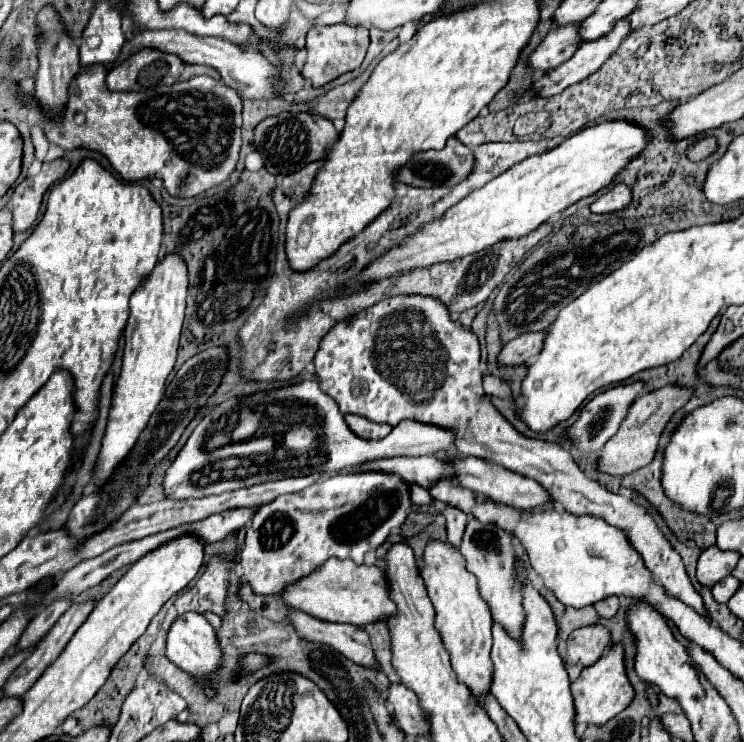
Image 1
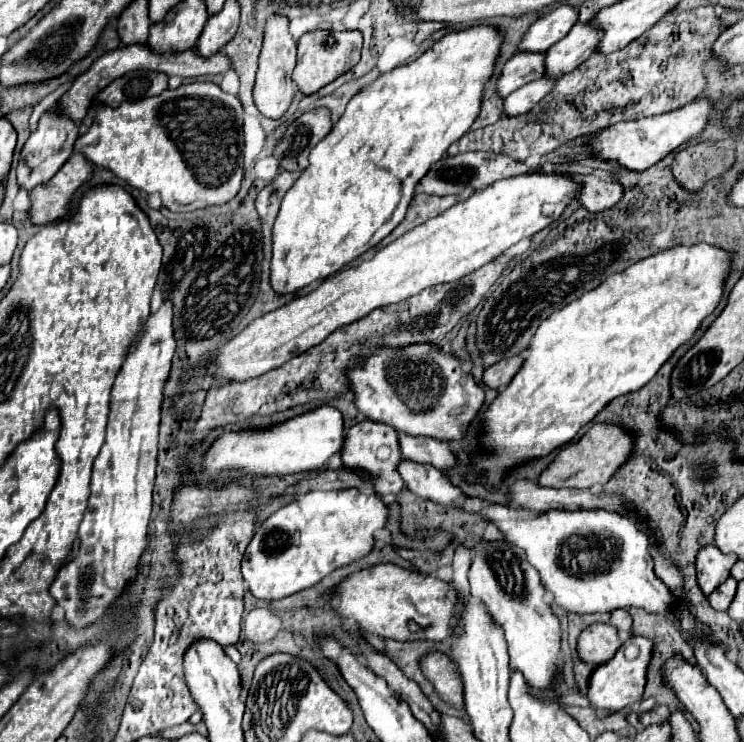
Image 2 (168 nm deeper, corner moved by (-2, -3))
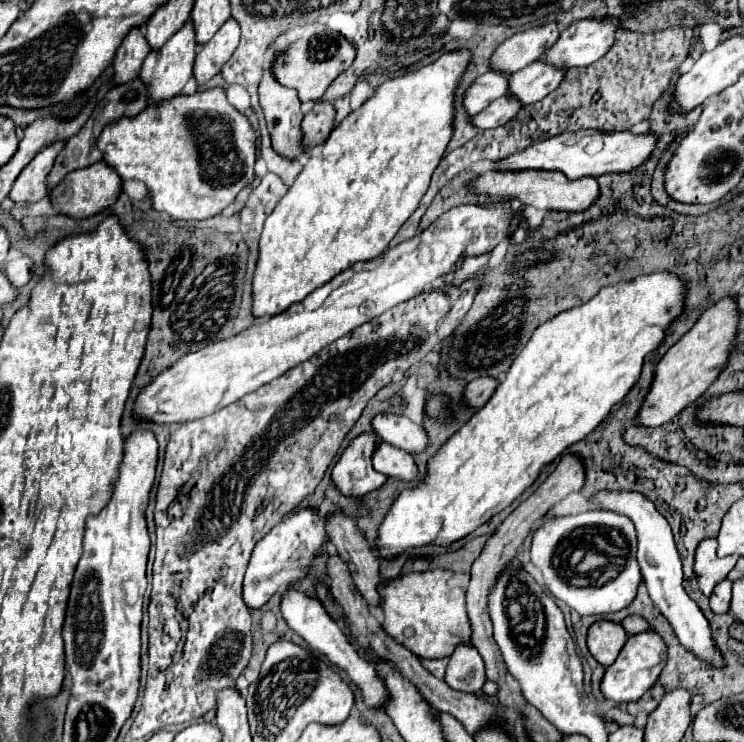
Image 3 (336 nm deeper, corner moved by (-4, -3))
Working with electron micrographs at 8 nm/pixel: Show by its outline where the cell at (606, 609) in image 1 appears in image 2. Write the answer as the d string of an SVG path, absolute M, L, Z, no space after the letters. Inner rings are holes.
M617 609L611 613L611 621L609 621L613 627L617 627L619 631L623 633L631 633L631 625L633 625L633 619L631 615L625 611L625 609Z

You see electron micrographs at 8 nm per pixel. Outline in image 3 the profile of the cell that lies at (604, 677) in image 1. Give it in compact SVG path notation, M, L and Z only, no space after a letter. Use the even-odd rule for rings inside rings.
M649 629L645 633L633 635L623 645L623 649L621 649L619 657L615 659L615 663L605 669L605 675L601 679L601 693L605 695L605 699L611 699L615 703L639 701L653 687L653 683L657 681L665 661L667 661L667 647L655 631Z

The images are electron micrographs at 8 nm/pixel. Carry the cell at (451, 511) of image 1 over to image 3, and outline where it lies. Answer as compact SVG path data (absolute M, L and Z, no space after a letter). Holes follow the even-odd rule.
M471 641L459 643L451 653L445 683L457 691L473 693L481 689L485 681L485 663L477 647Z

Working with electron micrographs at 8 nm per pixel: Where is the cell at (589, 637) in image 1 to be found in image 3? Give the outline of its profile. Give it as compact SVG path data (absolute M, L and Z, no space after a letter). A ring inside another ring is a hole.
M607 619L595 621L587 633L587 647L591 655L605 667L617 659L625 641L627 641L627 633L623 631L623 627Z

